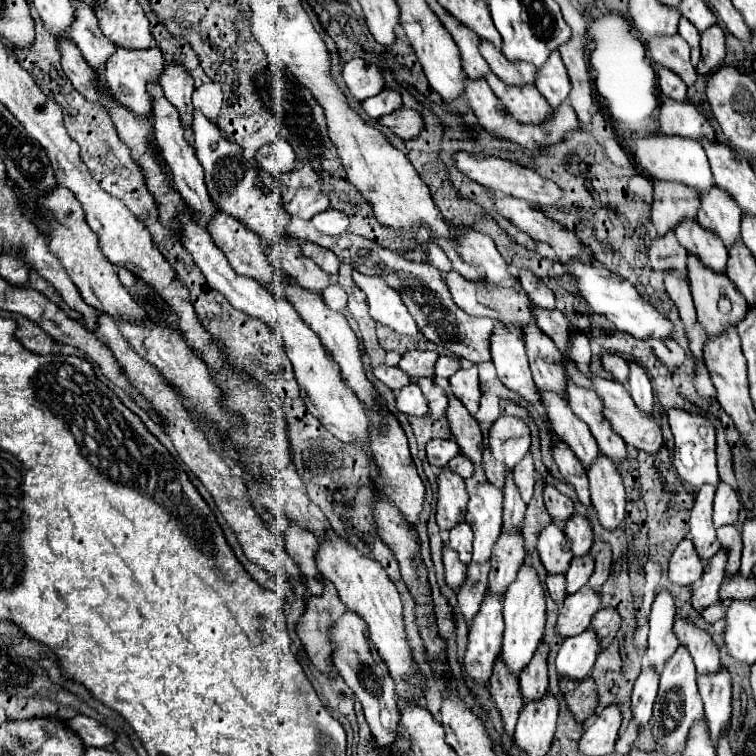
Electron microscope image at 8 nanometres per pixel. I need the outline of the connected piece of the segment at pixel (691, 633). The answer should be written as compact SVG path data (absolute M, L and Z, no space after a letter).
M677 616L675 618L675 634L681 640L681 644L687 646L687 650L691 652L699 674L713 674L719 670L719 666L721 666L719 648L713 642L709 632L697 628L691 620Z

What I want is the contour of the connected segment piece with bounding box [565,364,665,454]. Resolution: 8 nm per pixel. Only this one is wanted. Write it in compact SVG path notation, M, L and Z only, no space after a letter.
M573 364L565 366L567 374L571 376L571 380L577 384L577 386L583 386L583 388L591 388L595 390L601 398L603 398L603 404L605 404L605 416L607 420L611 422L613 430L625 440L625 444L629 446L635 446L637 450L643 450L647 454L655 454L663 448L663 432L661 432L661 424L657 422L657 418L647 418L647 414L643 414L643 410L639 410L639 406L635 406L633 398L629 396L629 392L623 388L623 384L619 382L613 382L613 380L605 380L605 378L585 378L583 374L579 374L575 370Z

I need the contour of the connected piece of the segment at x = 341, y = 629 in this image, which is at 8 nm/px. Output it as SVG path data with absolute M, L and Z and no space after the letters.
M347 610L333 626L331 630L331 638L335 644L335 652L333 652L333 666L337 668L337 672L341 674L341 678L345 680L345 684L353 690L353 694L357 696L357 700L363 706L367 724L371 728L373 738L377 740L377 746L389 754L391 746L395 742L395 734L397 734L397 722L399 722L399 708L397 708L397 696L395 696L395 684L391 682L389 670L383 664L383 660L379 658L375 646L369 642L369 632L367 632L367 624L363 622L363 618L359 618L355 612Z

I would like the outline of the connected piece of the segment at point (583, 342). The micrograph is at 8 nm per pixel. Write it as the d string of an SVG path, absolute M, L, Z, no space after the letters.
M575 330L575 342L571 344L571 354L563 354L567 362L575 362L583 374L591 374L589 370L589 360L591 360L591 348L589 348L589 338L581 332Z

